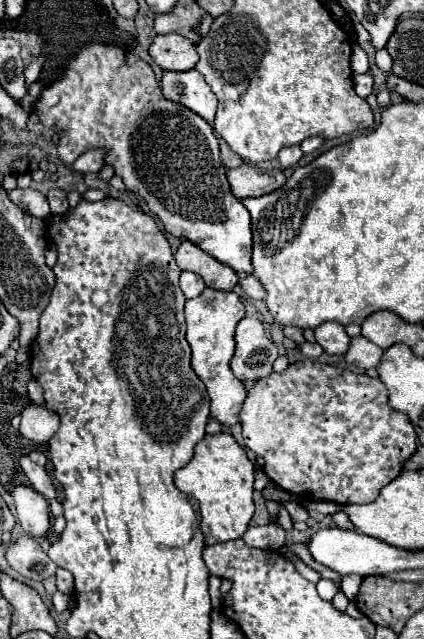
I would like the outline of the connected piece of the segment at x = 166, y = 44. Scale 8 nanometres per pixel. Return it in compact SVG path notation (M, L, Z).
M179 34L155 36L149 48L149 54L157 66L161 66L163 70L175 70L175 72L193 70L199 60L195 44Z

